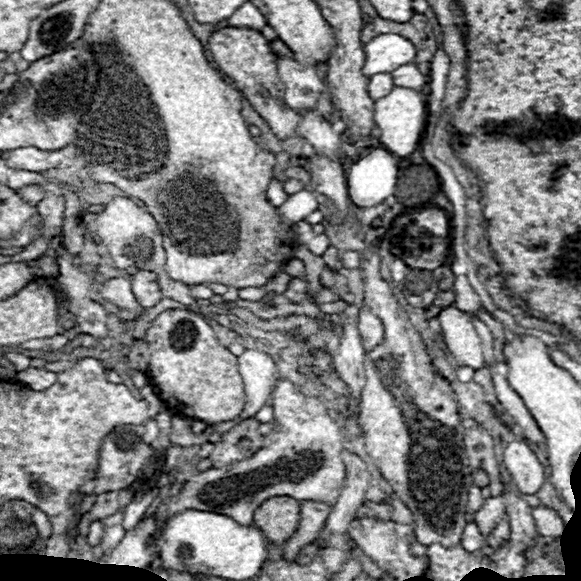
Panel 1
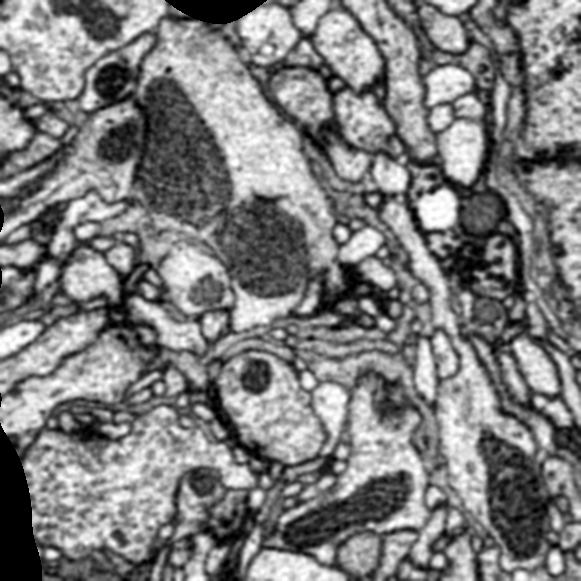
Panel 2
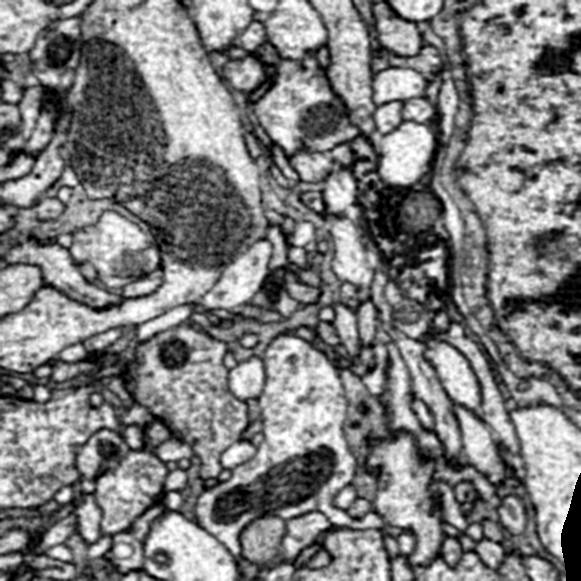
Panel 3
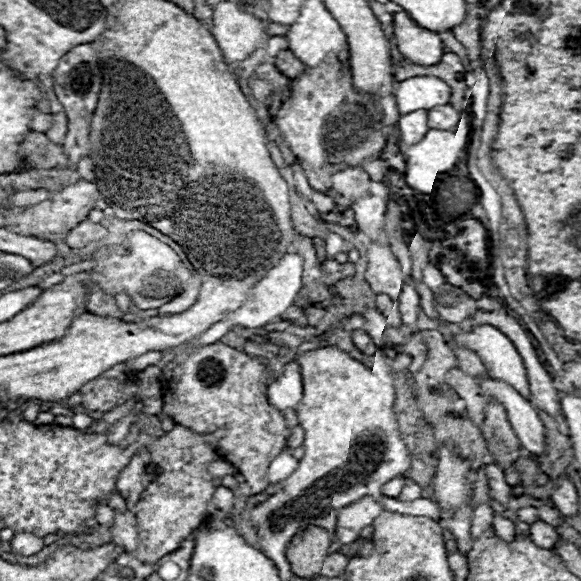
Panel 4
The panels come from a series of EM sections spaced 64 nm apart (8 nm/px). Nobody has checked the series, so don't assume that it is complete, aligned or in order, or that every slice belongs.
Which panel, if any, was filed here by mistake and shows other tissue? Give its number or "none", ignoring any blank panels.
none

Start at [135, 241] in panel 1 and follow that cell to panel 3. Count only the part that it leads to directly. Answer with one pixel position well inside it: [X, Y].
[120, 253]

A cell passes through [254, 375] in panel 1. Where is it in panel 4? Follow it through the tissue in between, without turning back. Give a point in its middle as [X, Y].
[285, 392]

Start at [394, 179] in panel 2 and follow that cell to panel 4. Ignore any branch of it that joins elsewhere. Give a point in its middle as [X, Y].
[371, 212]

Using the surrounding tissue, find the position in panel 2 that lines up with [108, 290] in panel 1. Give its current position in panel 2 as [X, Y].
[179, 336]

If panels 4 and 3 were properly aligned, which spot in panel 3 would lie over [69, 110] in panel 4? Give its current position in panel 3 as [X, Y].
[44, 85]

